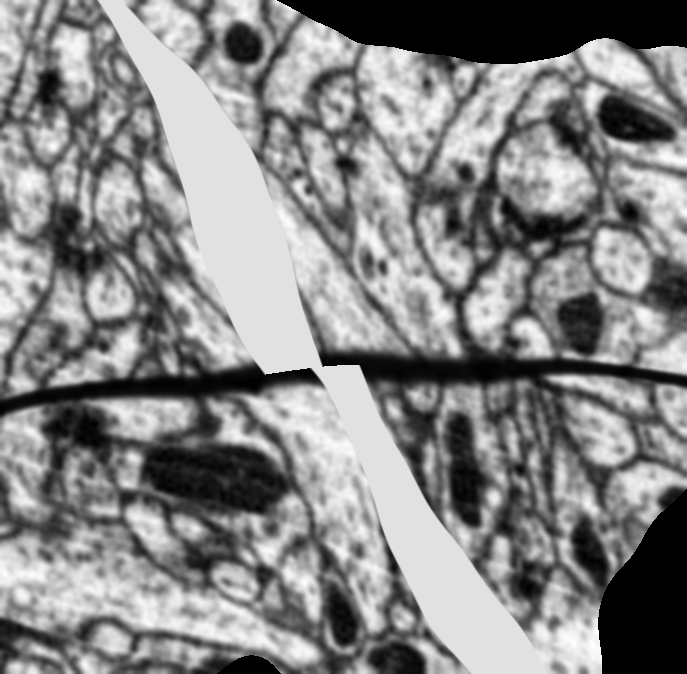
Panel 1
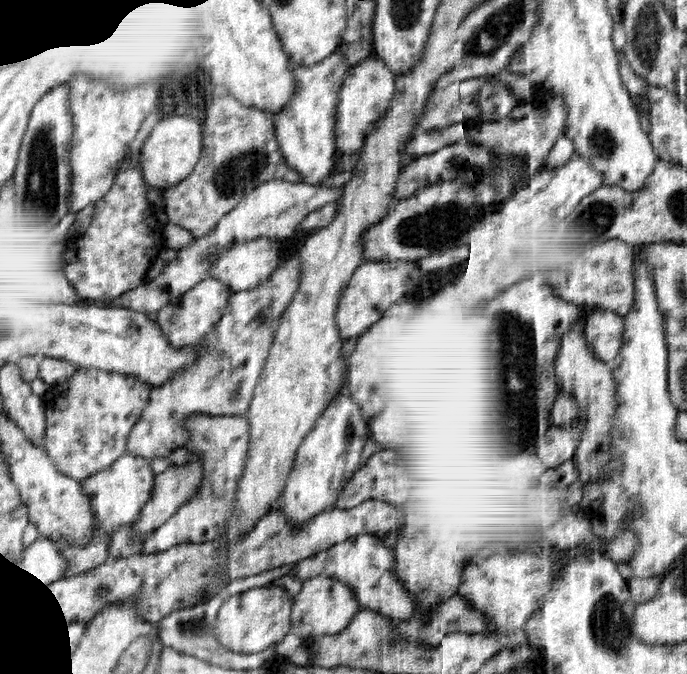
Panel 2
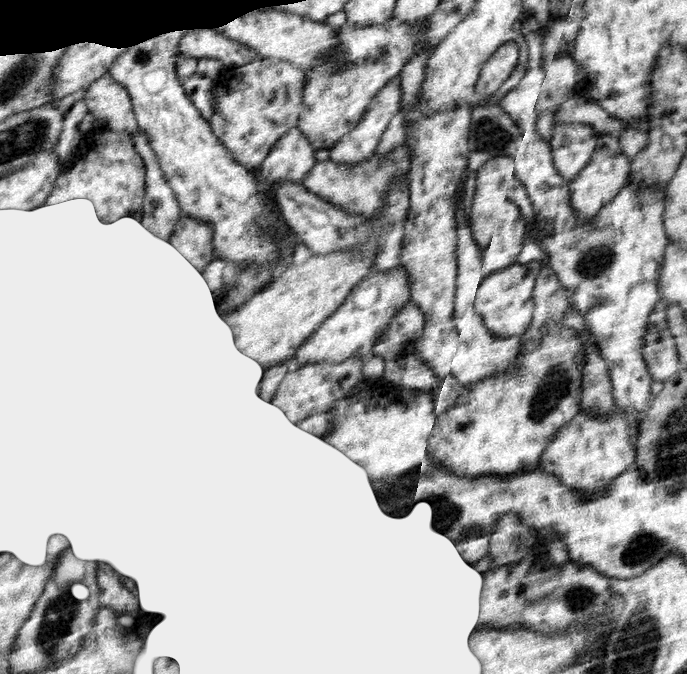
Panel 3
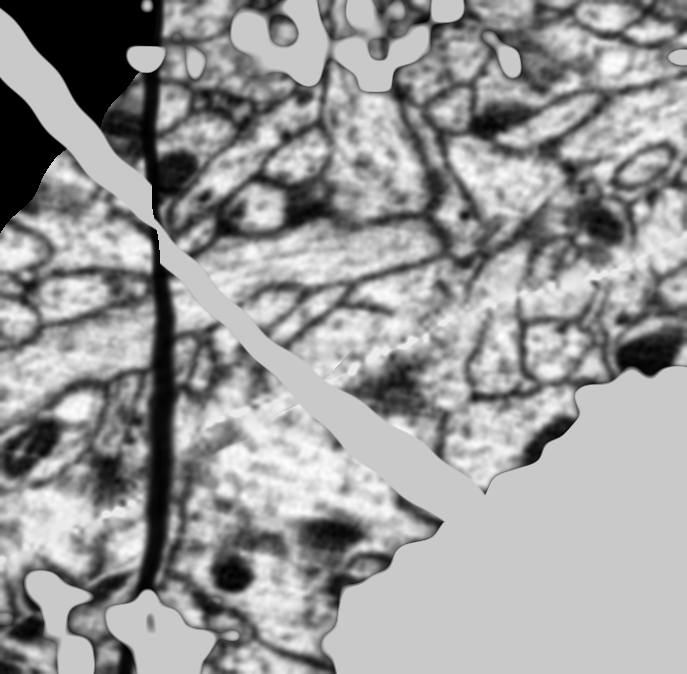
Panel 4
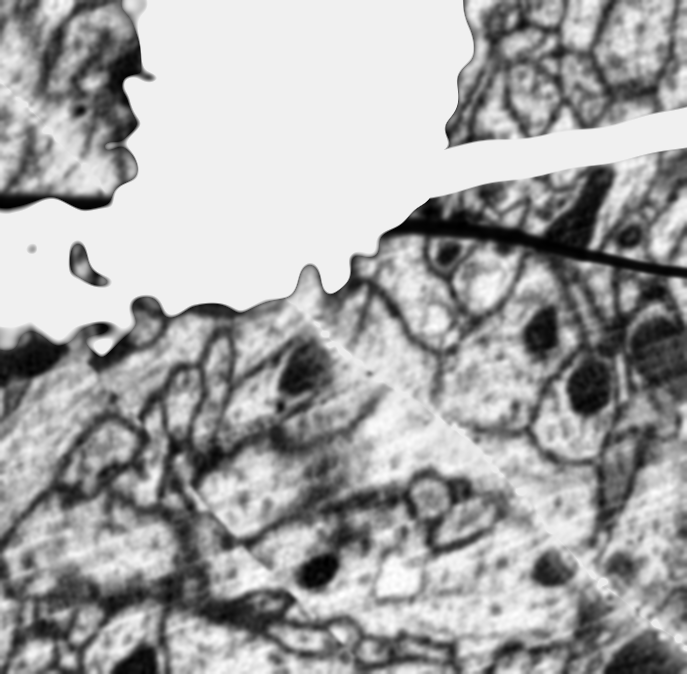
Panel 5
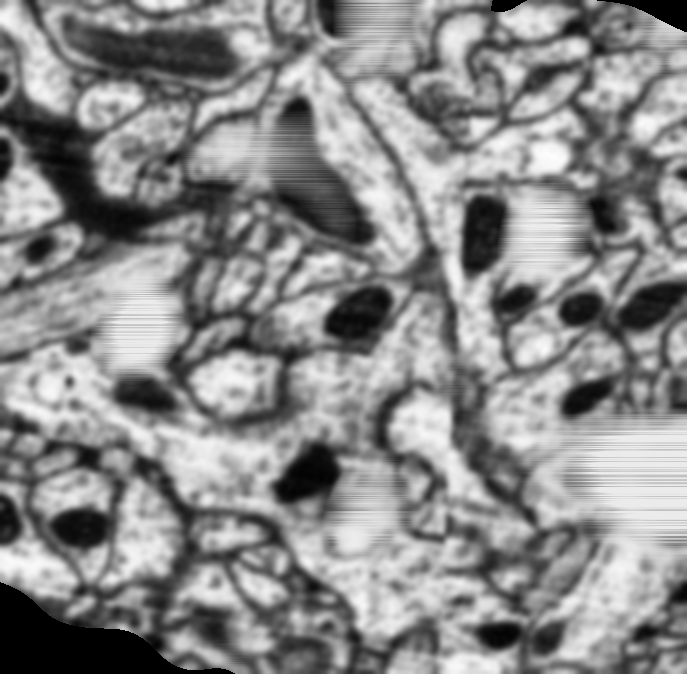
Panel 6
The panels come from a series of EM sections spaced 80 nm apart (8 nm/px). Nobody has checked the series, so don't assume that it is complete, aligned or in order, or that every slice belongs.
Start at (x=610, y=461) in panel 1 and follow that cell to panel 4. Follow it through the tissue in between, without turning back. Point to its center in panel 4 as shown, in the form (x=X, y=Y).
(x=64, y=296)

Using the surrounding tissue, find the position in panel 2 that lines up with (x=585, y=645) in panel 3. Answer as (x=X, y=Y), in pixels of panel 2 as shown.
(x=676, y=527)

